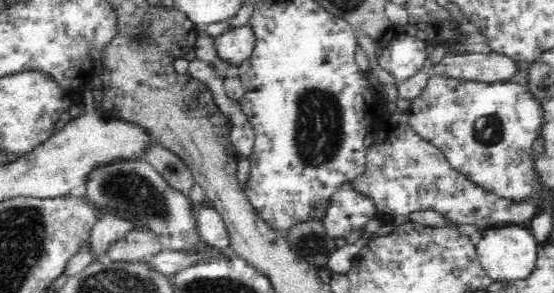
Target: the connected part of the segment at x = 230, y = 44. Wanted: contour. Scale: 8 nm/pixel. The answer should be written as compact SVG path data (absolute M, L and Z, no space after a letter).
M250 20L242 23L240 27L230 29L215 38L215 44L220 57L229 59L235 65L239 65L254 49L257 35Z

